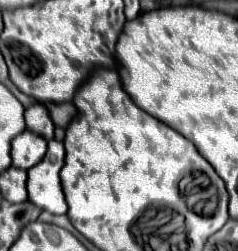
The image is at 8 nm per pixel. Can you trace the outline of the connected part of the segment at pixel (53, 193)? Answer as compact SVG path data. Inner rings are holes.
M50 140L46 158L32 170L28 170L28 200L52 214L68 212L60 184L62 164L64 164L64 144L58 140Z

